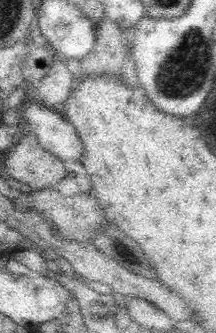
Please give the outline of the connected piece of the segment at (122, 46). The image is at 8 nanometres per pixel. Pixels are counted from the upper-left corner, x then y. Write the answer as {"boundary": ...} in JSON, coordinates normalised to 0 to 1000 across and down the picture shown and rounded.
{"boundary":[[[491,54],[440,72],[444,102],[426,150],[375,177],[375,228],[546,228],[565,216],[574,183],[597,174],[597,135],[569,105],[583,90],[556,84],[528,63]]]}

